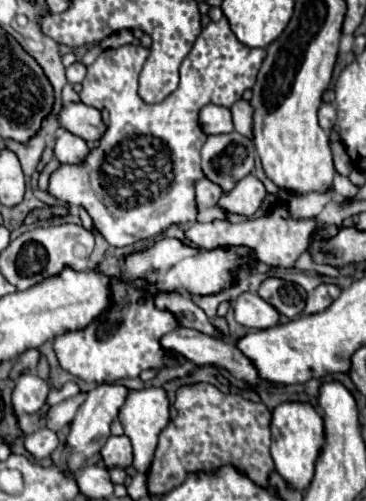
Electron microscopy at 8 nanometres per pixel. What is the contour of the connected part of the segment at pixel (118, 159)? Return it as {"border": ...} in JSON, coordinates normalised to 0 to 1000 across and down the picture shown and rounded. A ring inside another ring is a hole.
{"border":[[[607,34],[590,46],[568,46],[552,66],[541,70],[530,98],[508,110],[492,134],[492,170],[475,186],[464,186],[443,206],[399,206],[377,190],[377,150],[393,134],[404,114],[404,98],[388,90],[333,90],[322,98],[290,98],[273,114],[240,134],[240,146],[224,162],[224,206],[257,218],[295,218],[301,238],[290,265],[279,269],[268,293],[246,297],[240,313],[213,329],[164,329],[131,365],[131,385],[169,405],[230,413],[262,453],[279,453],[279,413],[301,425],[306,441],[295,457],[262,457],[301,489],[344,493],[383,477],[410,477],[464,449],[503,449],[536,445],[541,405],[536,405],[536,377],[530,369],[557,353],[546,333],[546,297],[563,281],[563,269],[546,257],[541,226],[568,206],[596,206],[612,214],[634,214],[672,178],[689,178],[699,166],[705,138],[716,130],[727,102],[721,98],[683,98],[661,90],[645,70],[628,62],[623,42]]]}

